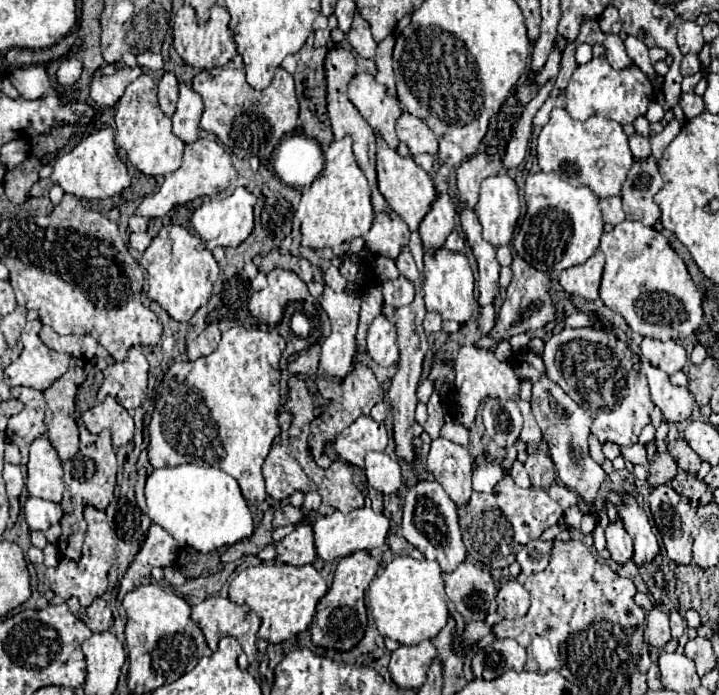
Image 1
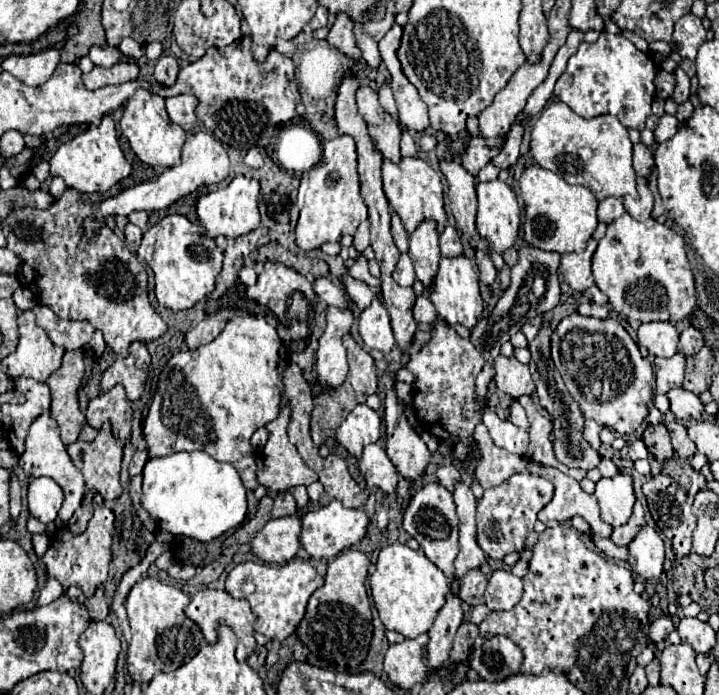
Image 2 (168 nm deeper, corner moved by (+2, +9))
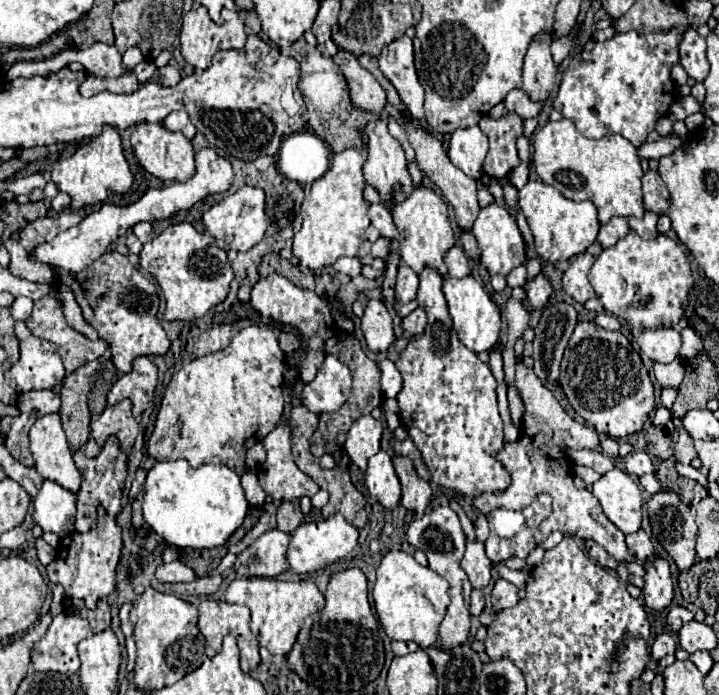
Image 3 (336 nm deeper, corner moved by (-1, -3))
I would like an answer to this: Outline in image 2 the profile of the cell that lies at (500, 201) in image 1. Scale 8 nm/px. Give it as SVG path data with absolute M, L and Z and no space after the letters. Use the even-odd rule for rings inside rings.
M502 180L478 184L476 230L492 252L504 254L518 240L520 206L516 194Z

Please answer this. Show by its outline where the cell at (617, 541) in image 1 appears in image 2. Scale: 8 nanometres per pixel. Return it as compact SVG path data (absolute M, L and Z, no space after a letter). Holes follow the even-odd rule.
M618 470L612 478L600 478L596 482L594 496L600 504L602 520L612 526L622 526L628 522L634 506L634 486L632 476Z

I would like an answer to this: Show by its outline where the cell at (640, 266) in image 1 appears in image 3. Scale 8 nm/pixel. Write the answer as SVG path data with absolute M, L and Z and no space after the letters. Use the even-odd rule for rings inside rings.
M633 230L615 246L603 248L589 272L589 280L607 312L641 330L677 326L693 288L691 266L679 242L665 234L659 234L653 240L643 240Z

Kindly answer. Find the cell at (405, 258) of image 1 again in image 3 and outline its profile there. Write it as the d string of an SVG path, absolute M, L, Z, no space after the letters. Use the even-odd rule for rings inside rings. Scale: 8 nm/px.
M371 204L369 206L369 218L371 218L371 224L381 232L383 238L387 238L391 242L399 240L399 230L397 230L395 222L391 220L391 214L389 214L387 206Z

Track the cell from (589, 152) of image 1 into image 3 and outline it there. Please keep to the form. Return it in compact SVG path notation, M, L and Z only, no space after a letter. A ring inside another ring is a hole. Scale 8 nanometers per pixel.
M561 118L547 122L533 142L533 166L545 184L555 186L569 200L591 200L599 210L599 222L605 224L613 216L643 216L641 196L641 164L637 148L619 134L599 140L585 138L571 120Z

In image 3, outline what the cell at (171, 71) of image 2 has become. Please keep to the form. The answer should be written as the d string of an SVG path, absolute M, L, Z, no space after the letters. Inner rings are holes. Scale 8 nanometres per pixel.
M171 64L159 68L159 76L161 76L163 86L175 86L181 80L181 74L179 74L177 66L171 66Z

